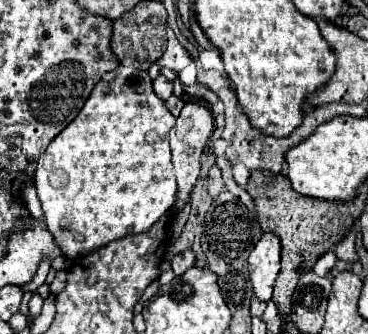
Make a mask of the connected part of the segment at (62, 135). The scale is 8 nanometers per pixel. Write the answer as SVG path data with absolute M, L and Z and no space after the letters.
M118 65L118 69L102 75L82 111L50 141L34 171L34 187L42 203L46 225L66 257L82 257L114 239L144 233L172 209L178 187L170 159L168 131L174 123L174 115L154 93L148 71Z

